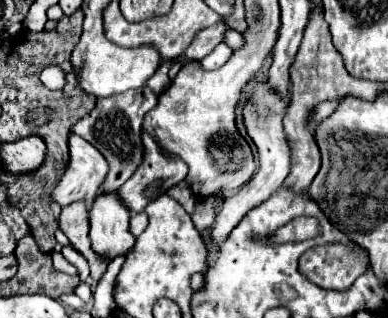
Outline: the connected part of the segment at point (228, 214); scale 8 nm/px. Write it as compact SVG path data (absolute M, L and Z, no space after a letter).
M261 80L251 96L251 100L247 102L247 106L243 108L243 116L245 116L245 124L247 124L247 134L251 136L251 140L257 146L259 152L259 170L257 174L231 198L225 198L221 212L215 218L215 224L211 226L211 244L217 246L219 242L223 242L223 238L229 236L229 232L241 222L241 218L255 206L259 206L261 202L265 202L269 196L273 196L273 192L281 190L285 176L289 174L289 148L285 142L285 134L283 134L283 114L285 114L285 104L281 102L281 98L269 88L267 80Z

